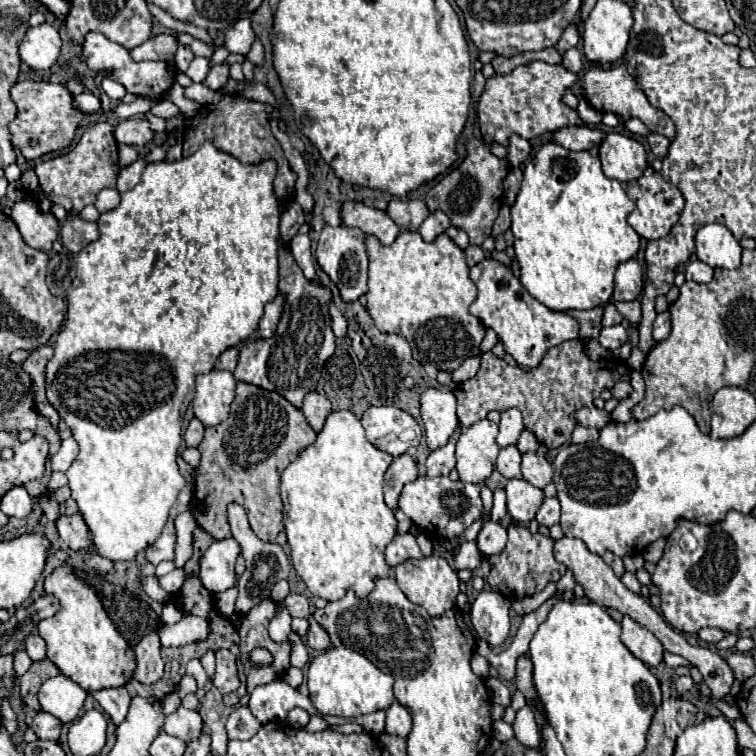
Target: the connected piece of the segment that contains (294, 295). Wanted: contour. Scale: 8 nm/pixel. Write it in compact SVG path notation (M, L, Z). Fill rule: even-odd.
M280 242L278 258L280 258L280 292L286 298L278 332L274 340L262 340L260 344L256 342L248 350L240 348L234 376L240 382L274 390L280 396L284 396L288 402L292 402L292 406L302 408L304 396L316 390L324 362L334 354L334 334L330 328L330 314L326 306L332 294L324 286L314 286L312 282L304 278L294 256L290 254L290 250L282 246L282 242ZM262 346L268 346L268 348L262 348Z

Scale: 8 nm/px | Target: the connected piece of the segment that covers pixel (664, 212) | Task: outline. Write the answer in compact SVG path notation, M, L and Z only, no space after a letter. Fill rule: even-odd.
M650 166L644 170L644 174L638 180L628 182L626 188L628 196L636 202L636 210L628 216L628 224L636 230L638 236L646 238L646 240L658 240L664 238L670 228L678 222L680 212L684 208L684 198L680 194L680 190L676 186L672 186L670 182L666 182L658 172L654 172Z

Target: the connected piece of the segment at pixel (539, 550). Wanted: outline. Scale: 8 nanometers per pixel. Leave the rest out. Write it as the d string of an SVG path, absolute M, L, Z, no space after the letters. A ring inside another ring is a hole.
M510 524L508 532L510 532L510 538L508 538L504 552L488 558L492 564L492 570L486 582L490 584L494 592L504 594L506 598L522 598L522 596L542 592L548 582L560 580L562 566L554 560L554 554L552 554L554 540L552 538L546 538L542 534L530 534L528 528L520 524Z

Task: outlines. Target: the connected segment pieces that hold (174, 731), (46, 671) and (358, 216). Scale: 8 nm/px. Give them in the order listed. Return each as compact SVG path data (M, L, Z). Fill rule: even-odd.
M180 706L176 712L166 716L164 732L180 738L184 742L192 742L202 732L202 718L196 710L186 710L184 706Z
M42 660L42 662L34 662L28 672L24 676L18 678L18 684L20 684L20 696L24 700L24 704L30 708L30 710L40 710L40 704L38 704L38 698L36 698L36 692L38 688L42 686L44 680L52 678L52 676L58 676L60 670L50 662L50 660Z
M344 202L340 216L344 226L360 228L364 234L376 236L384 246L390 246L400 234L400 228L392 222L392 218L388 218L386 212L370 208L362 202Z

